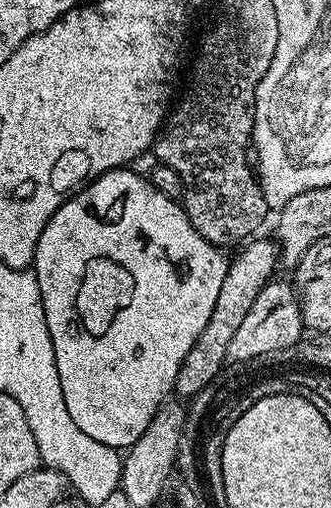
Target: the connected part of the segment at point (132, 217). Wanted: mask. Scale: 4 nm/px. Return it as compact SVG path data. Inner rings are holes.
M119 169L99 175L97 179L87 182L85 186L74 192L70 199L44 225L44 233L40 233L40 241L34 250L32 270L40 285L40 301L44 301L44 317L48 317L48 333L52 333L52 349L56 353L56 373L60 373L60 389L64 393L64 405L72 421L83 433L88 433L100 445L108 445L119 449L129 449L137 441L144 429L152 425L152 417L171 398L174 382L180 373L180 365L184 365L184 357L188 357L188 349L196 345L196 337L204 333L204 325L208 325L208 317L212 317L212 309L216 306L216 296L220 293L220 285L224 285L228 259L223 248L209 243L188 221L188 213L181 202L156 189L145 174L137 175L134 169Z

